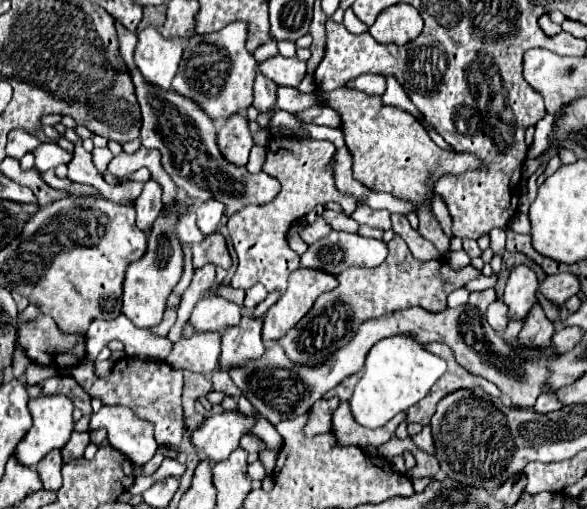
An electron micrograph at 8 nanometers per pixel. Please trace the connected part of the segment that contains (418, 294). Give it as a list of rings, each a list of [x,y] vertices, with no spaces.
[[[395,236],[387,244],[387,248],[389,256],[381,266],[349,268],[337,274],[339,286],[319,296],[319,300],[307,312],[307,316],[277,342],[293,362],[311,366],[321,364],[335,350],[343,348],[355,336],[357,328],[369,318],[379,318],[383,314],[411,306],[419,306],[427,312],[443,312],[447,308],[447,296],[453,290],[461,288],[465,282],[479,276],[479,272],[473,266],[453,270],[445,260],[415,260],[407,244],[399,236]]]

